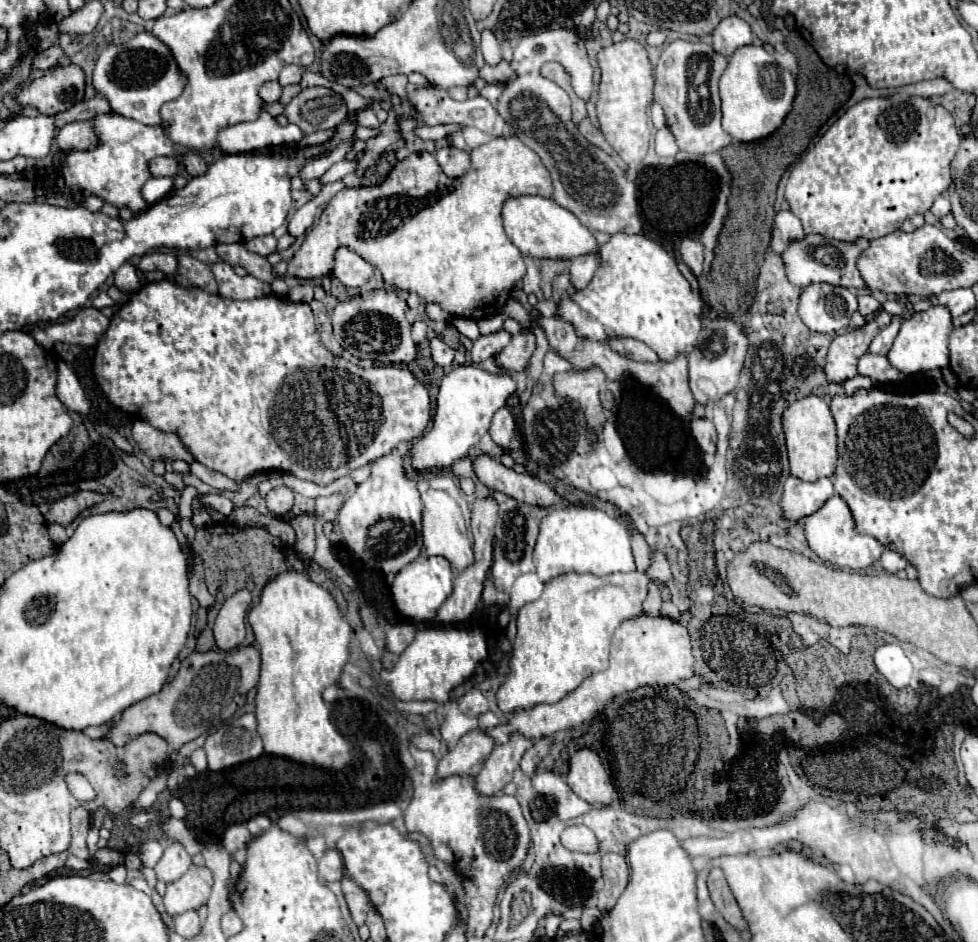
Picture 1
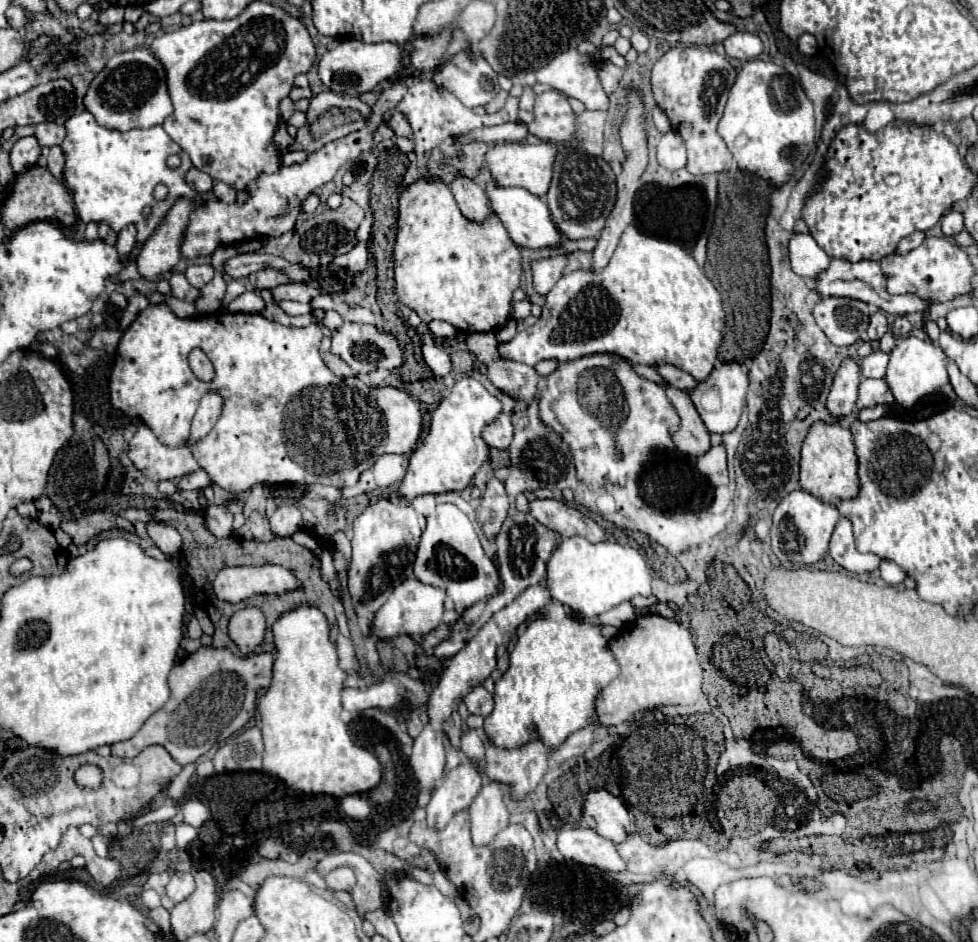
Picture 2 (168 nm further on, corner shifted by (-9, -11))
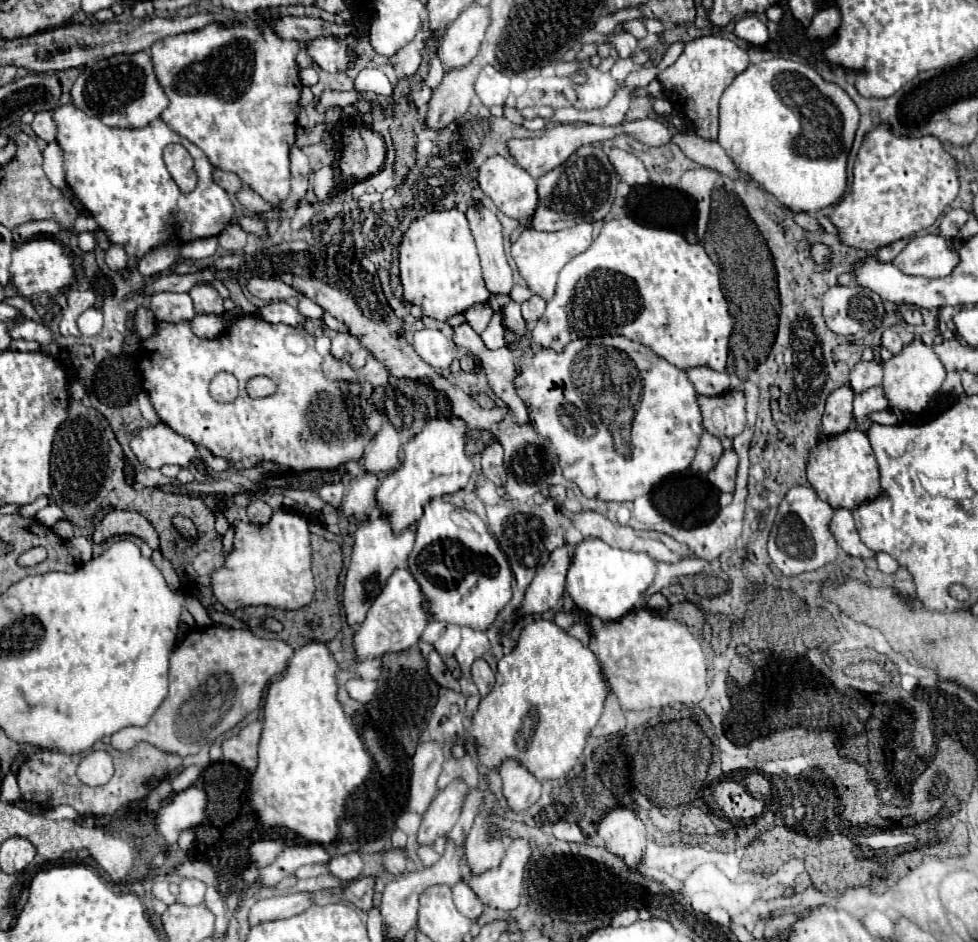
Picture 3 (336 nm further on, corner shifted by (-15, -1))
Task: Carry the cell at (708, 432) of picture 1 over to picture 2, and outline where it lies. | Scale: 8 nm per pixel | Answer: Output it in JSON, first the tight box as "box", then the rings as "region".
{"box":[697,445,729,487],"region":[[[717,445],[717,447],[711,447],[709,453],[705,453],[703,457],[697,459],[697,469],[715,487],[729,483],[729,477],[727,477],[727,457],[725,455],[727,455],[725,453],[725,447],[723,445]]]}

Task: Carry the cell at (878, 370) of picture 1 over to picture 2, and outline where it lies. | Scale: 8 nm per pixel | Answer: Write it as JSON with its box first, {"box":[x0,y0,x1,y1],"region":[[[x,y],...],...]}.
{"box":[857,379,893,409],"region":[[[863,379],[859,385],[857,409],[867,409],[875,405],[891,405],[893,395],[885,385],[885,379]]]}

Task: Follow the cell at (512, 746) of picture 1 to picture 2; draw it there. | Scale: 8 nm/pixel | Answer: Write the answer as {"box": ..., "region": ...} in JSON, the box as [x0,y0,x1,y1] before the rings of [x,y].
{"box":[469,781,509,845],"region":[[[487,781],[481,787],[481,793],[477,793],[473,805],[469,807],[473,845],[489,845],[495,839],[495,835],[509,825],[505,797],[507,789],[501,783]]]}

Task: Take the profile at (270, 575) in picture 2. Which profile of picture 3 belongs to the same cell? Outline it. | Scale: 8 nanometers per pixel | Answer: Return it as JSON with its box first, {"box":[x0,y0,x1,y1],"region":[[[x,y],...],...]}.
{"box":[211,511,315,611],"region":[[[273,511],[267,525],[233,523],[235,543],[225,565],[211,577],[211,587],[219,603],[229,611],[247,605],[271,605],[279,609],[299,609],[313,599],[315,581],[311,573],[311,547],[307,519],[293,511]]]}

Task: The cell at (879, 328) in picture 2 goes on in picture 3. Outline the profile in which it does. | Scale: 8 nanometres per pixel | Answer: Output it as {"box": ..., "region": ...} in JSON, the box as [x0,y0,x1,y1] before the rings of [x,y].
{"box":[881,327,903,355],"region":[[[887,327],[887,329],[883,331],[881,341],[883,341],[883,347],[887,347],[893,355],[899,353],[899,349],[903,347],[903,343],[901,343],[901,339],[899,339],[899,335],[897,335],[897,331],[895,331],[893,327]]]}

